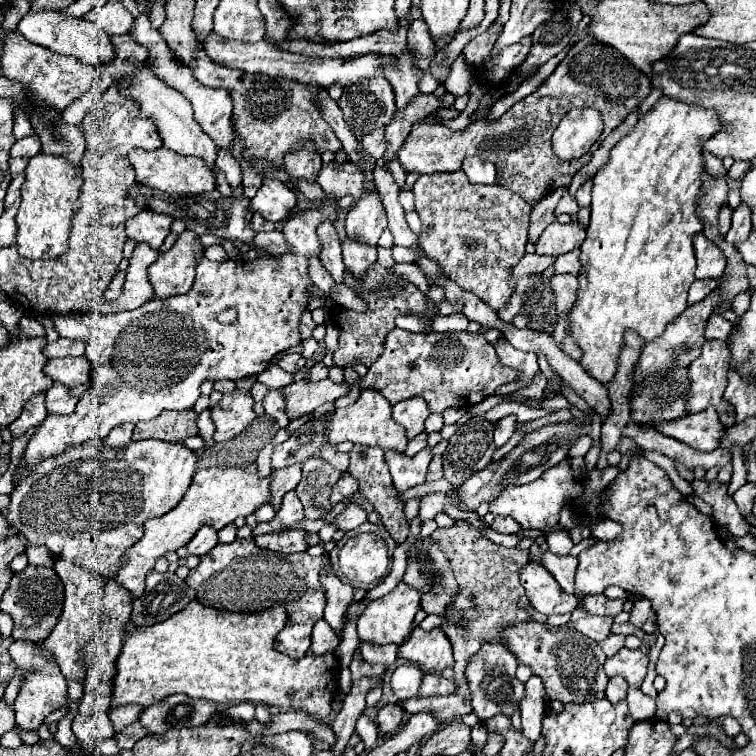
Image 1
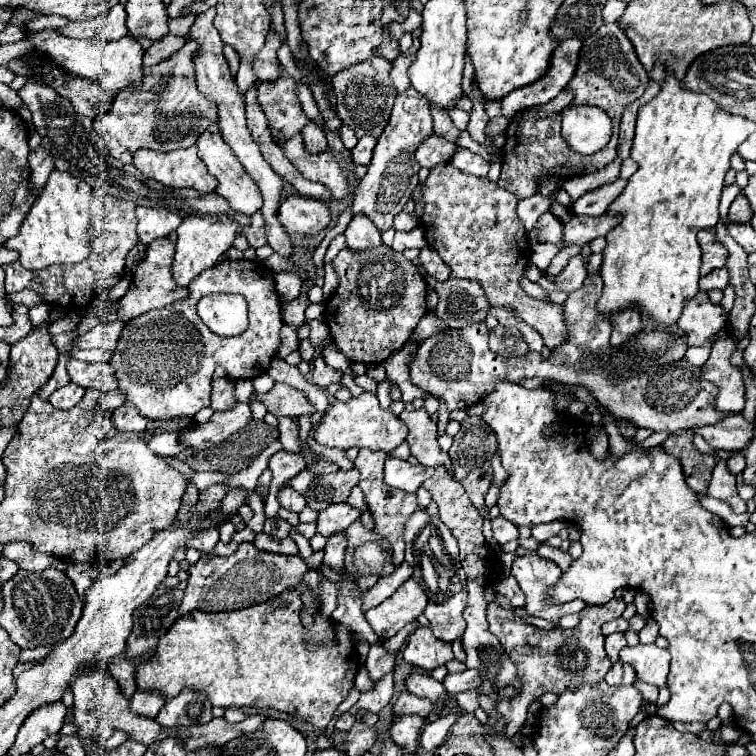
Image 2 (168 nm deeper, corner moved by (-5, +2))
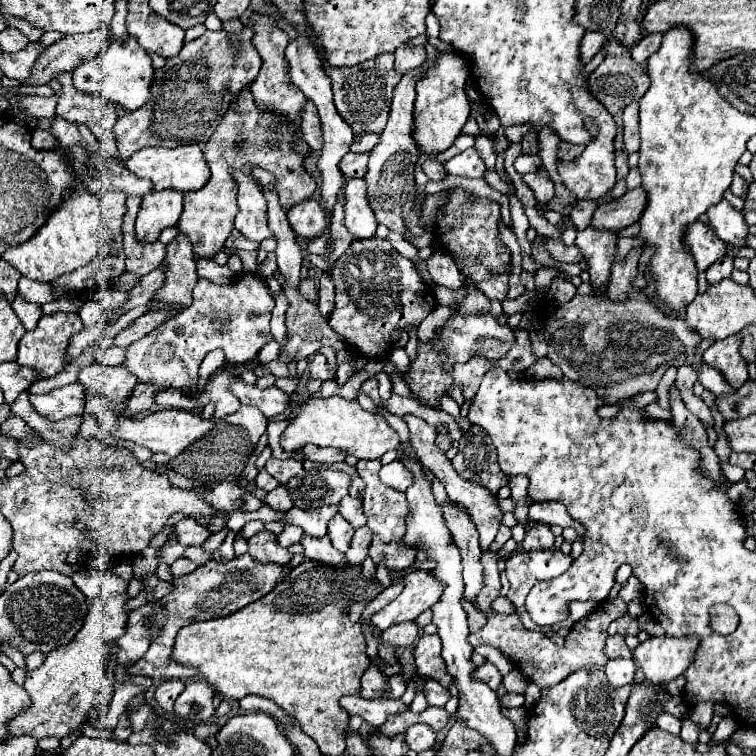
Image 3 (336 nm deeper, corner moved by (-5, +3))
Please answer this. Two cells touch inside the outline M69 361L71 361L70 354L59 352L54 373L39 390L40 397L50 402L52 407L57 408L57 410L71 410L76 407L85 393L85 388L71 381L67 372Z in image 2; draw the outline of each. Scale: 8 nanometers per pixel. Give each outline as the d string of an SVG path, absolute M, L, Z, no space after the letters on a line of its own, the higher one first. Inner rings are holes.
M59 352L59 358L56 367L54 367L54 373L50 376L48 382L40 387L39 394L43 400L48 401L48 398L58 390L58 388L67 386L67 384L71 382L67 372L67 364L69 361L71 361L70 354Z
M69 382L67 386L58 388L49 398L47 402L52 404L53 408L57 410L71 410L79 404L82 397L84 397L85 388Z

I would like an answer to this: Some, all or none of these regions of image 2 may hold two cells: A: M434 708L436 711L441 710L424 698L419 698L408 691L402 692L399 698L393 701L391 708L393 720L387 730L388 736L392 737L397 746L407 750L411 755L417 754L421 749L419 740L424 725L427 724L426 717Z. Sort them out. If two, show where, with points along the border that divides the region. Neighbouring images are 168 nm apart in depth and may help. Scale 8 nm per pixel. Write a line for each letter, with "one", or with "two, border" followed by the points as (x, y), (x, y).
A: two, border (393, 716), (414, 714), (425, 719)

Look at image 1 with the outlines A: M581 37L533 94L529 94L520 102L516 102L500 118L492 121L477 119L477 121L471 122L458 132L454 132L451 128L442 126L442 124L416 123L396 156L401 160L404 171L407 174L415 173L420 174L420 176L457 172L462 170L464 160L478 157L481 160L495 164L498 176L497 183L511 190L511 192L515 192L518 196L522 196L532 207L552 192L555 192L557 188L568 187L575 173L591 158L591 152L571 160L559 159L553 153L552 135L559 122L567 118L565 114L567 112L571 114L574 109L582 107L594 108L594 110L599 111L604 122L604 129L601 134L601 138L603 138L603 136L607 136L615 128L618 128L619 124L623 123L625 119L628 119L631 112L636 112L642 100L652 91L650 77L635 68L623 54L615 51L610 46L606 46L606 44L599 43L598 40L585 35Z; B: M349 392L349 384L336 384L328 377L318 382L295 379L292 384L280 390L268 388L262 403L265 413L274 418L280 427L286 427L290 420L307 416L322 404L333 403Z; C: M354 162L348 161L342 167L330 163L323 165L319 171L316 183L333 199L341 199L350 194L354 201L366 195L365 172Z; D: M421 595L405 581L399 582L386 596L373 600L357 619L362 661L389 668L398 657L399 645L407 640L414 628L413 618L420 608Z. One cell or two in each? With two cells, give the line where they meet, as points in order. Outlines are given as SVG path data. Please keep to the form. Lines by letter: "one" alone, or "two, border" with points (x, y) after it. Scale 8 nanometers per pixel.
A: one
B: two, border (282, 389), (285, 413), (290, 419)
C: one
D: two, border (361, 642), (374, 643), (376, 645), (387, 643), (398, 645)

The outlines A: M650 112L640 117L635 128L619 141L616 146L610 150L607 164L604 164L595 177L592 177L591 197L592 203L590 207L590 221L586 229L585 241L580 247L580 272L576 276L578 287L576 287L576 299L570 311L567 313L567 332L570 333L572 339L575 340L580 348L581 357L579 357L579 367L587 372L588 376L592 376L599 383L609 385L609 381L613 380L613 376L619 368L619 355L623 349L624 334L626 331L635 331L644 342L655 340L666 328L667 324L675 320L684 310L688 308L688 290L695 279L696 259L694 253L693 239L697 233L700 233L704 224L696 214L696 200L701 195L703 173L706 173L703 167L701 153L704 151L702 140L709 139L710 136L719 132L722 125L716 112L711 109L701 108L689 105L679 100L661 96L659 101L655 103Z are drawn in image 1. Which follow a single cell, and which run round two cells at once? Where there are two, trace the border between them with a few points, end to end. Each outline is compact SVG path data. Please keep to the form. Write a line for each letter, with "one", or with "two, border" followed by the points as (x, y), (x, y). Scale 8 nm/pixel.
A: one

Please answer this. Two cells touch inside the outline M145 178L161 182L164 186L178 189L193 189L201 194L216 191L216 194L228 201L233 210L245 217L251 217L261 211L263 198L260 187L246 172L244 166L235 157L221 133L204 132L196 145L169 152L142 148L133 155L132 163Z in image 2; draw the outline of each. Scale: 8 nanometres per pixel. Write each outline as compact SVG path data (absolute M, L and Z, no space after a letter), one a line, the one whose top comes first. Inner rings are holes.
M206 131L199 136L195 146L198 147L199 158L204 161L208 172L217 180L216 194L226 199L228 205L242 216L251 217L255 212L261 211L263 198L260 187L256 185L256 181L246 172L246 169L235 157L228 144L224 142L221 133Z
M193 145L184 149L170 150L169 152L142 148L133 155L132 163L140 170L145 178L161 182L164 186L178 189L193 189L201 194L214 192L217 185L216 178L208 172L204 161L199 158L198 147Z

